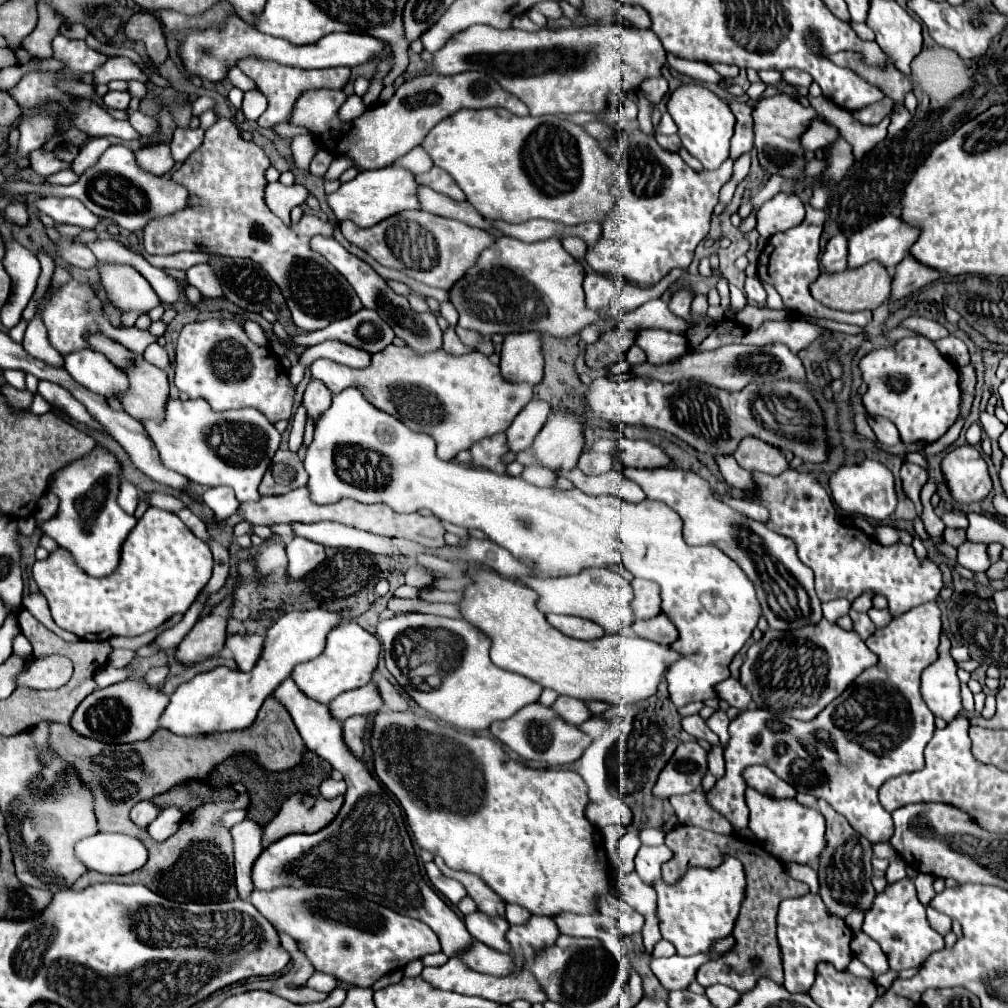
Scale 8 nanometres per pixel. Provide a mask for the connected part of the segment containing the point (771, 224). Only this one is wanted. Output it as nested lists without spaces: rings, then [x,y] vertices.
[[[782,189],[780,194],[776,194],[772,200],[768,200],[760,210],[758,210],[758,232],[760,232],[760,236],[764,236],[764,238],[770,238],[770,236],[774,236],[776,232],[782,232],[782,230],[786,230],[786,228],[790,228],[790,226],[796,226],[798,222],[802,222],[802,218],[804,218],[804,212],[806,212],[806,208],[804,208],[804,200],[795,193],[787,192],[786,189]]]

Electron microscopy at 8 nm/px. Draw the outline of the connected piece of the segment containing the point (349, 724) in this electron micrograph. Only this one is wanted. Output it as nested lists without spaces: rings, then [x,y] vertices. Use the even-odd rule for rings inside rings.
[[[350,716],[344,720],[344,738],[356,756],[362,756],[364,752],[364,734],[368,728],[370,728],[368,716]]]

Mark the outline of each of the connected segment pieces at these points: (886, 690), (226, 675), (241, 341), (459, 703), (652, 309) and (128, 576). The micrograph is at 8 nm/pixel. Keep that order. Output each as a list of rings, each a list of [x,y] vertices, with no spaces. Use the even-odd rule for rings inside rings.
[[[928,602],[916,606],[896,618],[884,628],[878,628],[868,640],[866,646],[880,658],[876,666],[864,670],[846,692],[842,692],[830,706],[818,714],[818,718],[810,722],[802,722],[788,716],[770,716],[766,710],[744,710],[738,718],[734,718],[728,726],[730,742],[724,748],[726,758],[726,774],[716,782],[714,790],[708,794],[708,802],[720,814],[724,814],[734,830],[748,826],[748,808],[745,803],[747,788],[742,772],[748,766],[764,764],[778,778],[790,782],[798,792],[808,792],[816,798],[826,800],[836,812],[840,812],[850,826],[868,838],[870,842],[888,842],[894,832],[892,816],[878,802],[878,788],[900,774],[916,772],[924,768],[924,748],[934,734],[934,714],[928,710],[920,696],[920,674],[926,666],[938,660],[938,644],[940,644],[940,608],[936,602]]]
[[[322,608],[284,614],[266,632],[266,646],[262,658],[258,660],[258,666],[254,666],[252,672],[240,672],[240,670],[230,670],[226,666],[216,666],[214,670],[198,674],[190,682],[178,686],[176,692],[170,696],[170,704],[160,718],[160,726],[180,736],[244,730],[252,726],[262,702],[286,678],[290,678],[296,664],[308,662],[322,654],[328,632],[336,628],[340,622],[342,616],[338,612],[328,612]]]
[[[208,318],[200,322],[186,324],[176,342],[176,376],[174,384],[188,398],[204,398],[212,410],[236,410],[236,408],[256,408],[272,424],[278,420],[288,420],[294,404],[294,388],[288,384],[288,376],[278,356],[270,348],[256,346],[244,332],[242,324],[236,320]]]
[[[398,614],[378,624],[376,636],[384,646],[386,668],[418,706],[460,730],[484,730],[490,722],[510,718],[542,694],[538,682],[494,666],[488,656],[490,638],[462,618]],[[406,646],[412,650],[404,650]]]
[[[662,298],[650,300],[650,302],[642,304],[640,308],[628,312],[626,316],[622,316],[622,324],[630,330],[664,328],[664,330],[670,330],[670,332],[686,332],[690,328],[690,324],[684,318],[678,318],[676,314],[672,314],[668,310],[668,306]]]
[[[148,508],[134,526],[134,530],[128,534],[122,548],[120,566],[112,576],[88,576],[86,572],[82,572],[82,568],[78,570],[78,564],[74,562],[70,552],[60,546],[46,560],[38,560],[32,568],[32,574],[40,592],[48,598],[52,618],[60,628],[78,634],[82,640],[108,640],[112,636],[140,636],[166,622],[170,616],[174,616],[174,612],[184,614],[210,580],[212,552],[204,540],[196,538],[180,522],[176,514],[158,508]]]

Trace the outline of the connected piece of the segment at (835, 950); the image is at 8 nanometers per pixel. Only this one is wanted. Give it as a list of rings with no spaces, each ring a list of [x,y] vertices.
[[[790,862],[787,864],[789,875],[808,884],[810,892],[798,898],[786,898],[780,904],[778,912],[778,944],[782,950],[782,966],[784,966],[784,986],[790,992],[808,992],[814,982],[816,964],[826,960],[834,964],[838,970],[846,970],[850,964],[850,936],[852,930],[846,922],[830,914],[824,906],[819,891],[818,875],[815,868],[809,864]]]

